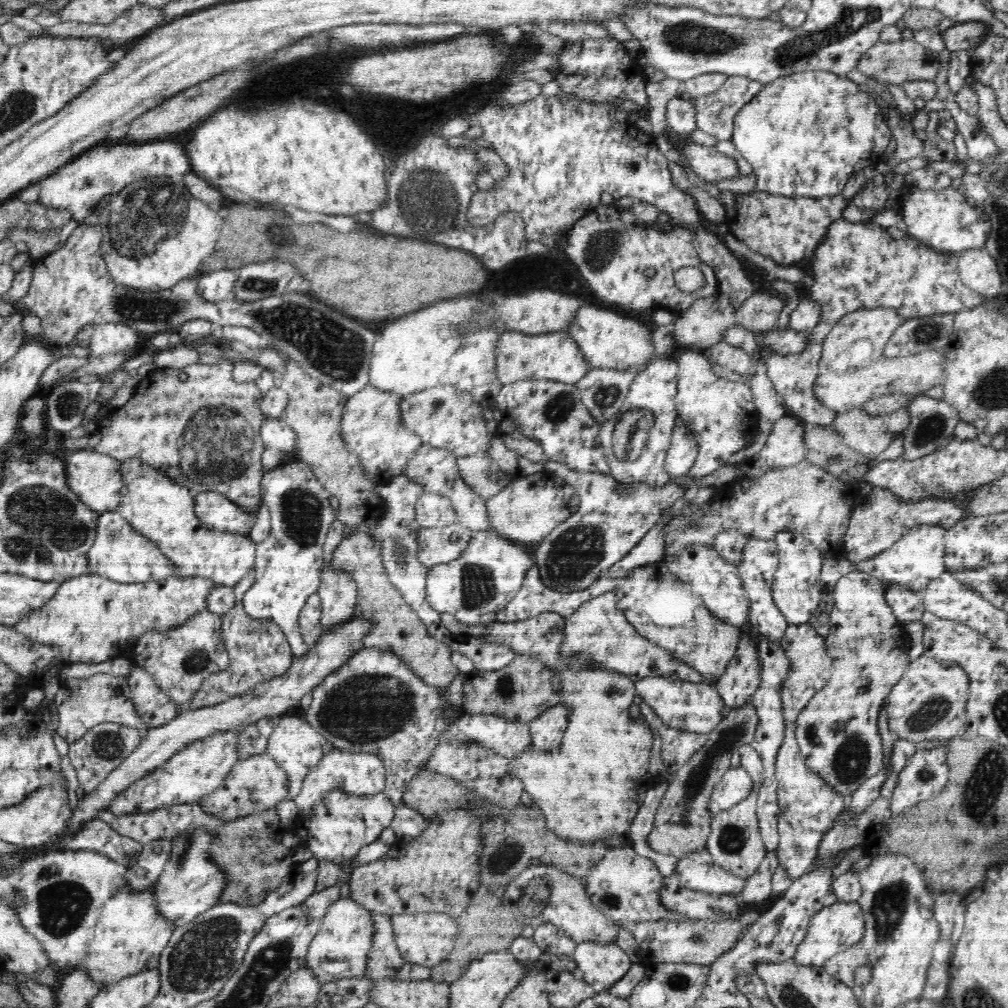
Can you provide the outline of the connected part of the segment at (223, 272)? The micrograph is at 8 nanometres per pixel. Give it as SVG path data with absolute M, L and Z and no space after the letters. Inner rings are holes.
M217 269L203 271L197 278L197 293L206 302L220 302L231 296L237 281L235 270Z

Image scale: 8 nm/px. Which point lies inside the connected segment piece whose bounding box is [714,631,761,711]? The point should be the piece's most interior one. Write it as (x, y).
(737, 685)

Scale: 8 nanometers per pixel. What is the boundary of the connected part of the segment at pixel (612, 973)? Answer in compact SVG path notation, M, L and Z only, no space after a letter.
M582 942L577 944L572 958L577 974L592 986L595 994L608 990L626 976L633 964L616 943Z

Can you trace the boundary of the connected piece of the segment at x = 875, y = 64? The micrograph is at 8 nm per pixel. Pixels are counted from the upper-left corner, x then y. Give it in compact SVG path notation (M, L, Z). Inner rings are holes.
M900 38L898 41L886 43L878 40L872 48L868 48L864 54L861 54L857 62L857 69L862 74L879 78L886 84L899 85L901 88L904 82L914 82L914 80L934 83L934 78L938 76L938 69L941 65L939 54L940 52L925 48L914 38L909 40Z

